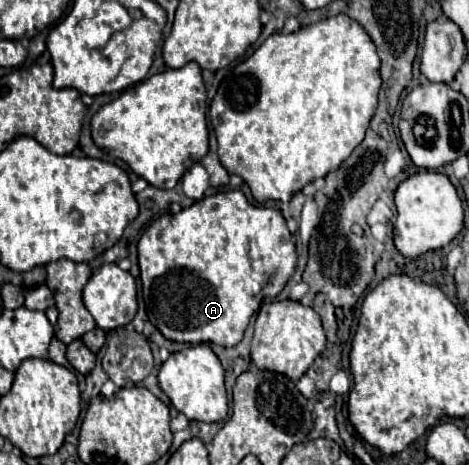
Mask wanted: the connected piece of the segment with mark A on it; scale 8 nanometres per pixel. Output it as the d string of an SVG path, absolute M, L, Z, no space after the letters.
M243 191L215 193L177 215L161 215L145 229L137 249L149 321L167 339L179 343L237 345L243 339L251 315L259 309L263 295L273 297L273 291L279 293L295 273L297 265L295 243L281 211L249 203Z

